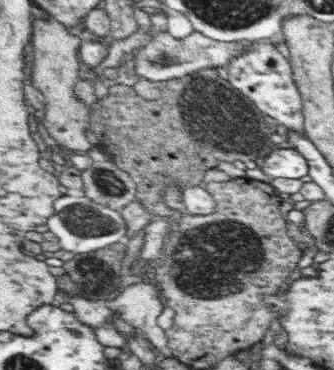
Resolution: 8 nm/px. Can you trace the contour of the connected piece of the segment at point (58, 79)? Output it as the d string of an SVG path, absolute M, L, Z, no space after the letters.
M55 17L33 18L32 39L33 64L31 64L30 85L40 90L45 99L45 118L40 124L42 132L55 139L57 145L70 153L87 153L92 144L85 137L85 130L89 129L89 108L91 104L85 104L76 96L75 88L82 68L78 50L85 35L77 36L69 33L67 27L62 25Z

